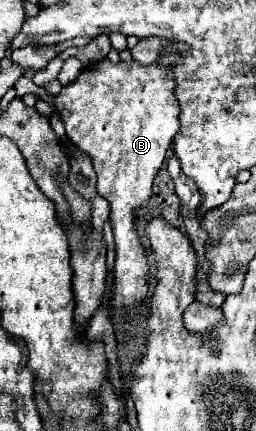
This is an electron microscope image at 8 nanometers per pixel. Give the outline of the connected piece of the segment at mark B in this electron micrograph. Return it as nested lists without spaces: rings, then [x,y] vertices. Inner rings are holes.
[[[108,58],[86,66],[80,76],[62,88],[62,92],[56,96],[54,106],[62,116],[62,122],[66,124],[66,136],[90,156],[96,172],[96,190],[98,194],[108,200],[110,204],[110,224],[112,234],[116,242],[116,258],[114,258],[114,284],[110,290],[110,310],[134,310],[140,306],[148,294],[148,256],[140,242],[140,236],[136,232],[136,210],[150,198],[152,194],[152,182],[166,160],[166,152],[172,146],[172,140],[176,132],[180,130],[178,124],[178,100],[174,96],[174,76],[172,70],[160,64],[142,66],[138,62],[118,62],[112,64]]]

